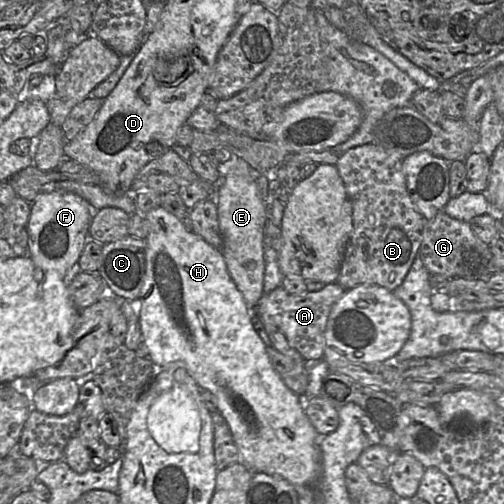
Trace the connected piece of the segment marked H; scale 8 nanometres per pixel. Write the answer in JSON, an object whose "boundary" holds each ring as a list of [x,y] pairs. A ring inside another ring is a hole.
{"boundary":[[[162,206],[148,211],[144,219],[149,224],[149,232],[145,241],[145,274],[138,297],[139,324],[141,342],[147,347],[149,359],[157,369],[169,369],[175,362],[184,362],[187,365],[189,376],[197,386],[209,391],[215,399],[218,412],[228,424],[234,442],[240,453],[241,462],[254,473],[265,473],[281,477],[296,487],[313,486],[321,473],[321,436],[318,434],[304,411],[304,398],[297,396],[290,390],[278,375],[267,354],[267,348],[252,324],[254,315],[252,309],[245,302],[242,294],[233,282],[221,249],[207,243],[202,237],[189,231],[176,216],[166,211]]]}

